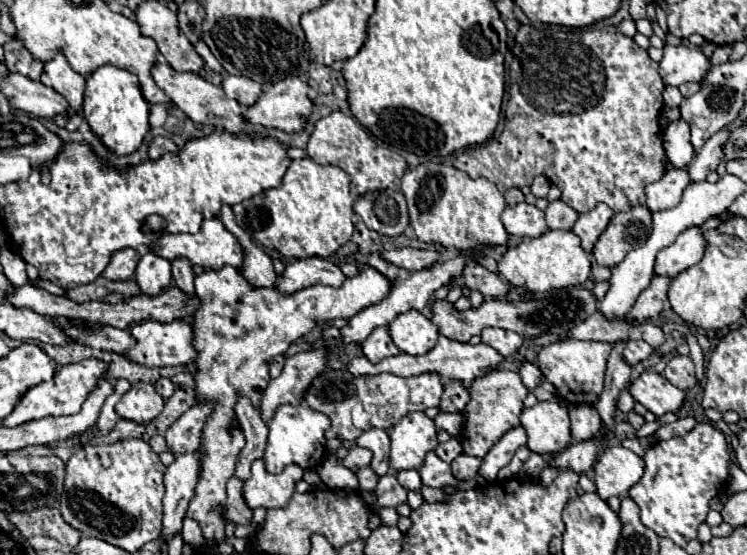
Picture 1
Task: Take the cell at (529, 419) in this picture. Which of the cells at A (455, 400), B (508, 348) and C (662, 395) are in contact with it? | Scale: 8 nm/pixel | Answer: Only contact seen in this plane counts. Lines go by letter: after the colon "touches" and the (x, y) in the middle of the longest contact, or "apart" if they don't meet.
A: apart
B: apart
C: apart

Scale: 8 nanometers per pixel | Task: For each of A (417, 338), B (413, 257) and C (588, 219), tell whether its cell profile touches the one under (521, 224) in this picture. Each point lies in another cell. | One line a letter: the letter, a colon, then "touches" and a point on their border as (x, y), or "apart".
A: apart
B: apart
C: apart

